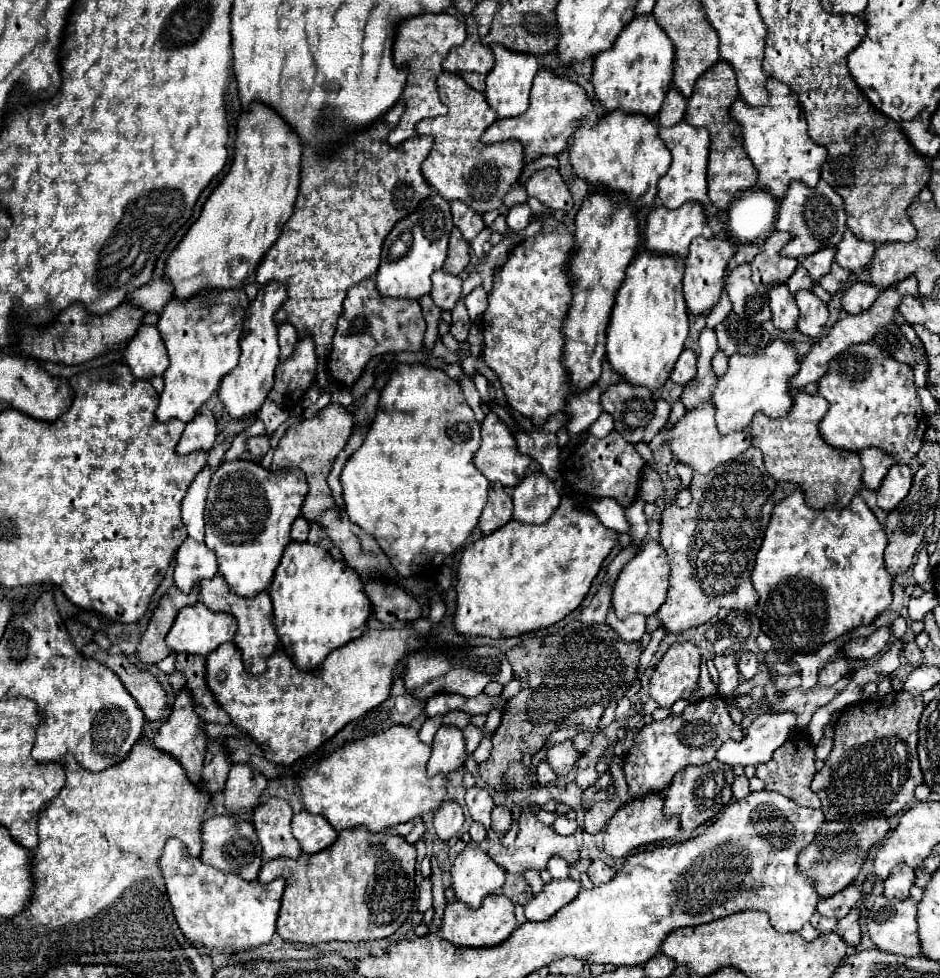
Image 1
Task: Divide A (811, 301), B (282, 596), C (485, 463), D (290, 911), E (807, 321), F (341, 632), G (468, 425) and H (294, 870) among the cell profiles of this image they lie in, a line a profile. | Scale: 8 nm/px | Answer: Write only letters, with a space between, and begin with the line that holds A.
A E
B F
C
D H
G

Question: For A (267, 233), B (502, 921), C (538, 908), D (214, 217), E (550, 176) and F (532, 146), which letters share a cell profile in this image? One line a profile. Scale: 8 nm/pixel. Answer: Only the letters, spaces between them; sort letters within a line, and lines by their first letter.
A D
B
C
E
F

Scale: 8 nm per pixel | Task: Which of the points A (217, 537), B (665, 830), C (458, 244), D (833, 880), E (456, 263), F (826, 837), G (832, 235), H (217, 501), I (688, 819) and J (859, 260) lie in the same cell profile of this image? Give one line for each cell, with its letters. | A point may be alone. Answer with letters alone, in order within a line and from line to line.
A H
B
C E
D F
G
I
J

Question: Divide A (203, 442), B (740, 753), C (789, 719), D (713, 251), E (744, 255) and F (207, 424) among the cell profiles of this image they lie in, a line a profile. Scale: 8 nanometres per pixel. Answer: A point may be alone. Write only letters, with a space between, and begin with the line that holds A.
A F
B C
D
E

